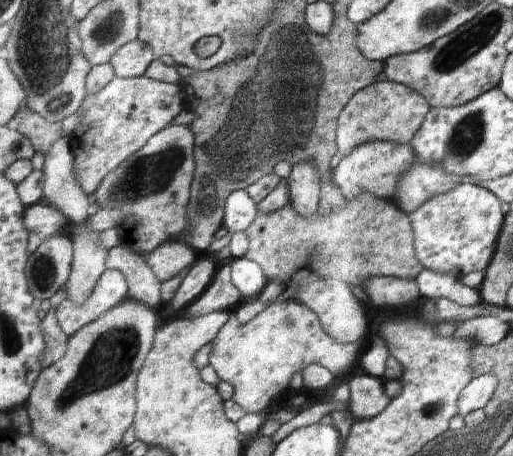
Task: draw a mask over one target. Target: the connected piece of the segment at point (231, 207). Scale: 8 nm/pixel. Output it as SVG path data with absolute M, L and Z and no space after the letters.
M237 190L227 199L224 210L224 227L229 232L244 232L251 227L257 217L257 204L243 190Z

